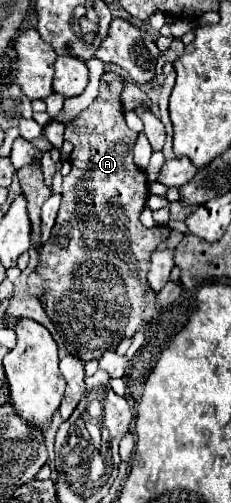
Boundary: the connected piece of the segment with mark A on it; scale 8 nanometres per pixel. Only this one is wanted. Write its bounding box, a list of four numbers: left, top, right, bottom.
[29,73,169,361]

